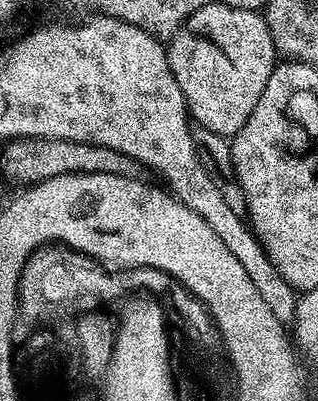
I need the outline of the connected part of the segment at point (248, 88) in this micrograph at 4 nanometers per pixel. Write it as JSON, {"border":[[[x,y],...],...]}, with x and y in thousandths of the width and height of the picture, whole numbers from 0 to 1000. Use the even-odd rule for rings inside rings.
{"border":[[[601,45],[572,62],[544,95],[531,97],[528,132],[535,167],[553,190],[553,209],[566,209],[566,229],[579,229],[585,272],[594,274],[601,297],[638,324],[664,324],[701,339],[739,337],[742,319],[755,319],[755,309],[770,309],[780,299],[780,279],[805,269],[805,249],[818,249],[818,229],[830,229],[849,192],[811,195],[818,180],[805,170],[799,145],[730,145],[686,110],[686,95],[610,75]]]}

